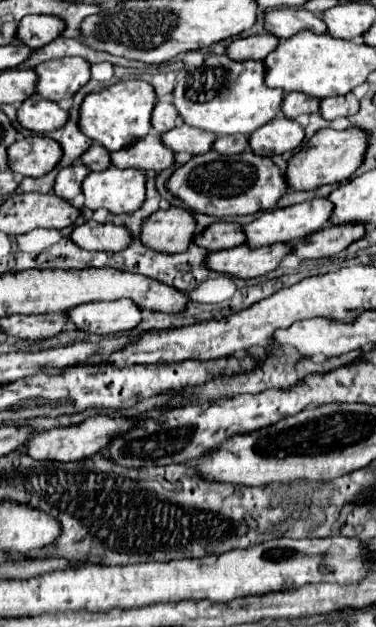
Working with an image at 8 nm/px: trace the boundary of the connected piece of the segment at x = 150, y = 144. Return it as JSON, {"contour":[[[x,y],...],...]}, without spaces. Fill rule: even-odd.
{"contour":[[[148,133],[148,137],[132,143],[128,149],[120,149],[112,153],[112,165],[126,169],[142,169],[142,171],[162,171],[174,165],[174,151],[164,145],[160,135]]]}

